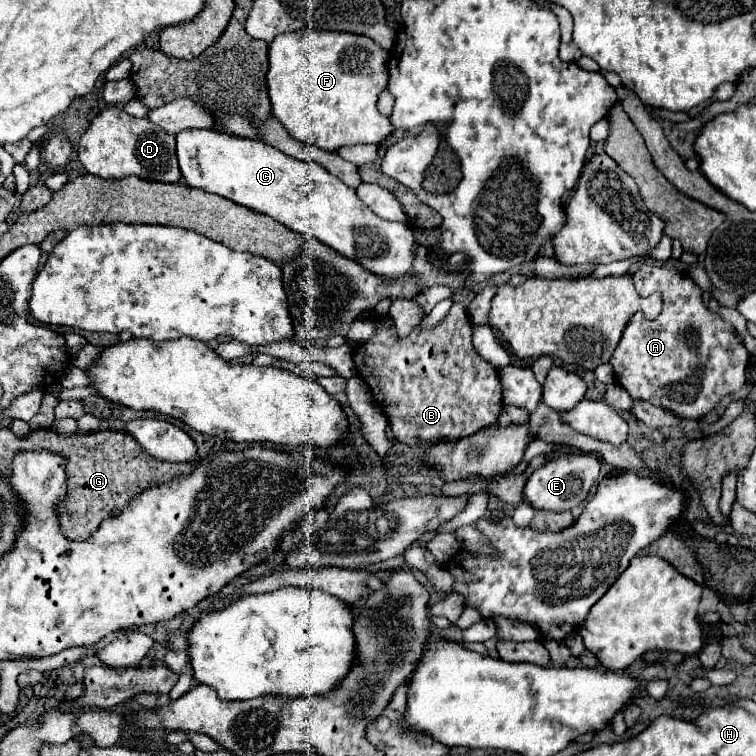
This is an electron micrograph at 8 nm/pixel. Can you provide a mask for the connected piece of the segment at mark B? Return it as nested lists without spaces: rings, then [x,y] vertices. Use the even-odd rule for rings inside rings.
[[[458,302],[432,330],[416,326],[404,338],[392,328],[392,320],[384,318],[370,340],[354,348],[354,366],[388,416],[394,436],[414,450],[498,422],[502,410],[498,370],[474,350],[472,324]]]

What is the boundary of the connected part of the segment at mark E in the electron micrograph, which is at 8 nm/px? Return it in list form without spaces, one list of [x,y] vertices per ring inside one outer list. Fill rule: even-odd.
[[[560,452],[558,458],[552,456],[546,466],[530,474],[528,484],[524,488],[524,500],[536,510],[550,510],[550,512],[574,510],[582,500],[586,500],[592,484],[598,480],[598,472],[600,472],[600,460],[594,454]]]

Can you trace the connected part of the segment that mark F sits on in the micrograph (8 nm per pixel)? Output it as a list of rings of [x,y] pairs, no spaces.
[[[296,30],[274,38],[268,52],[268,94],[272,102],[272,114],[284,124],[284,128],[298,140],[320,146],[322,150],[338,150],[352,144],[378,144],[392,134],[394,126],[388,116],[382,116],[376,108],[382,86],[388,84],[386,68],[388,52],[370,40],[352,32],[328,32],[328,30]]]

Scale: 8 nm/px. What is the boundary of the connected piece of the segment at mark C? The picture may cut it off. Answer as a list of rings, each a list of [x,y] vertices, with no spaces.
[[[188,128],[176,136],[176,154],[178,154],[182,176],[188,186],[212,194],[220,194],[228,200],[234,200],[236,204],[242,204],[254,212],[274,218],[276,222],[284,224],[294,232],[318,238],[320,242],[334,248],[336,252],[370,268],[374,274],[380,274],[384,280],[396,280],[404,276],[404,272],[408,272],[408,268],[412,266],[414,236],[408,224],[388,222],[378,218],[356,196],[356,192],[350,186],[346,186],[342,180],[338,180],[334,174],[330,174],[326,168],[318,164],[290,158],[260,140],[228,136],[226,132],[218,132],[218,130],[194,130],[194,128]]]

